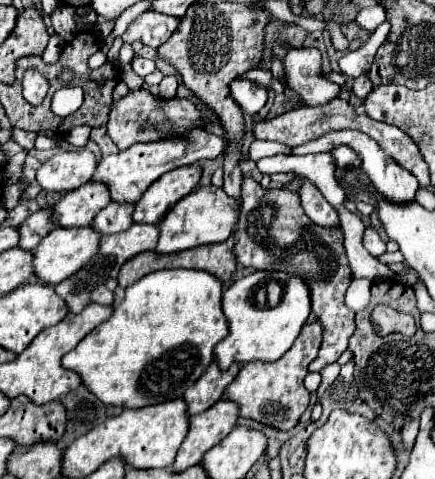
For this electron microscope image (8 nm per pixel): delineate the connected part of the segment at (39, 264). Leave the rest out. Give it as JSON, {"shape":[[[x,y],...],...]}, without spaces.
{"shape":[[[53,229],[43,241],[33,249],[33,273],[39,277],[45,285],[57,285],[65,277],[71,277],[85,261],[97,251],[97,233],[93,229]]]}

